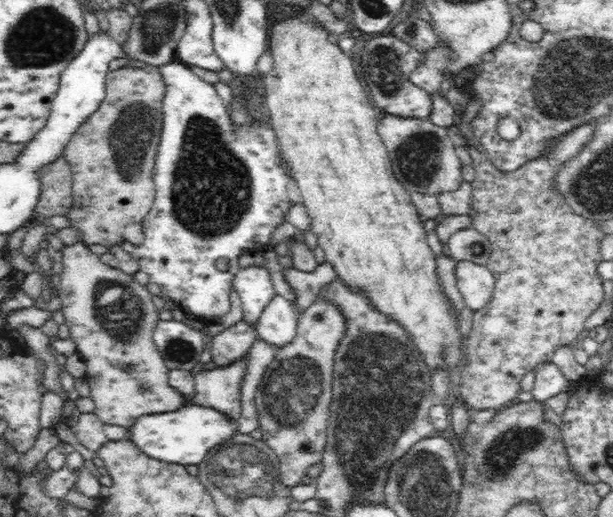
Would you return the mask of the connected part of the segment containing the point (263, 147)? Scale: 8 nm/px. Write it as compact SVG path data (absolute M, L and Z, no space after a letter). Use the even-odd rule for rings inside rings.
M178 56L156 71L163 76L166 86L162 132L152 173L156 195L143 221L144 242L133 245L124 241L119 247L128 250L139 269L147 273L149 282L158 285L163 295L198 319L209 322L227 315L231 309L229 290L235 273L240 270L238 261L243 251L269 244L272 234L285 222L283 217L294 204L287 193L291 176L285 166L277 164L281 154L275 142L276 133L267 122L254 121L254 133L233 124L214 85L201 80ZM221 259L229 261L227 271L217 267Z

